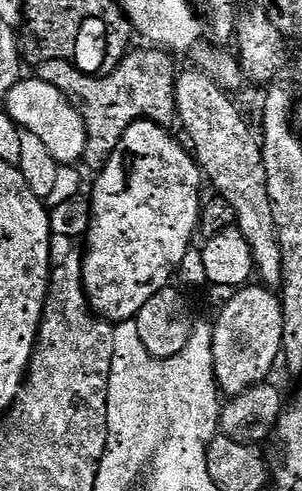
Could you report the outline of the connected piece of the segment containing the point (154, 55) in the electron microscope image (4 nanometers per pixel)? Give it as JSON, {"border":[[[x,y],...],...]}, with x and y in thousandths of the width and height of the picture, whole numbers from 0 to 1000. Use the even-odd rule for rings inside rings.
{"border":[[[487,94],[477,100],[477,106],[424,104],[407,124],[374,145],[325,155],[285,155],[278,147],[255,143],[232,122],[179,122],[126,132],[123,161],[136,167],[162,167],[162,175],[189,175],[189,183],[212,187],[225,204],[258,214],[258,224],[288,259],[288,287],[272,332],[315,342],[311,346],[334,346],[354,336],[374,305],[387,305],[414,265],[427,265],[434,253],[454,251],[457,244],[500,244],[510,253],[553,257],[563,255],[563,244],[583,242],[579,157],[586,136],[579,138],[576,126],[566,124],[576,120],[550,104],[510,94]]]}

